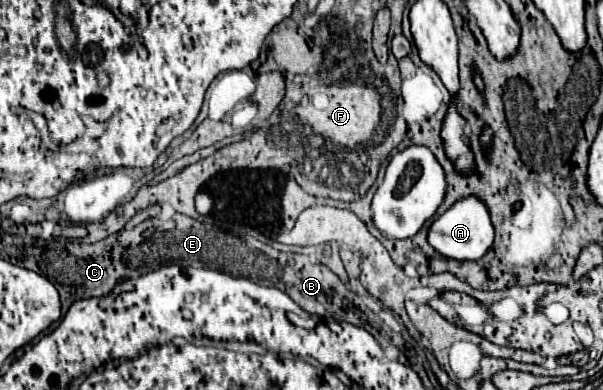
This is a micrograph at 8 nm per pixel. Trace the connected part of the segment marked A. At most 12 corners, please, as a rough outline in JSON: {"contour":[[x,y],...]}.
{"contour":[[476,196],[456,202],[428,230],[454,260],[480,260],[494,226]]}

